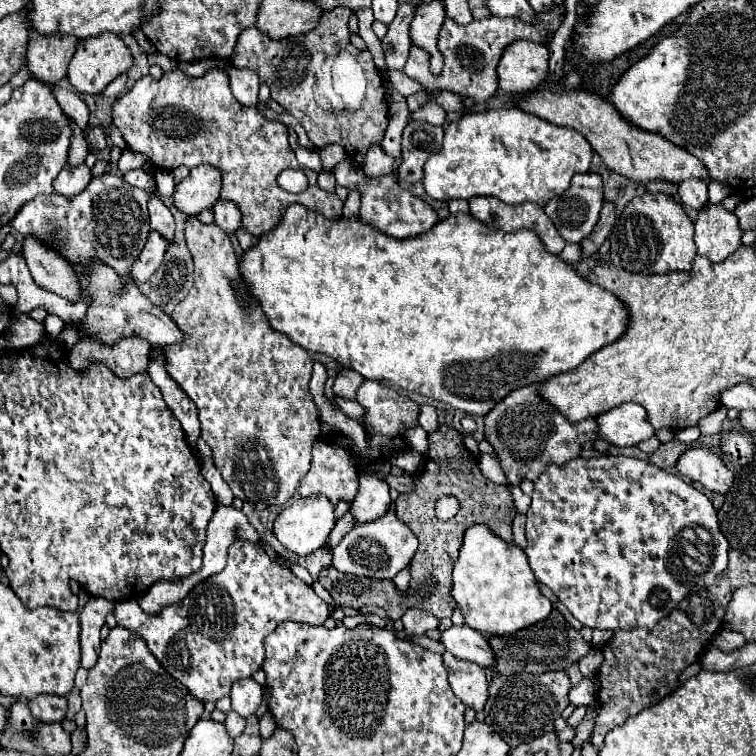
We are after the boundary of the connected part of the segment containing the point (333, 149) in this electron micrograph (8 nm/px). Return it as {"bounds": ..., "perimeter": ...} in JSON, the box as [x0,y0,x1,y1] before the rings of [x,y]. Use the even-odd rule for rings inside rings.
{"bounds":[319,145,347,173],"perimeter":[[[327,145],[319,153],[321,153],[321,165],[323,165],[321,169],[323,169],[323,173],[333,173],[335,165],[345,161],[345,157],[347,157],[345,149],[341,145]]]}

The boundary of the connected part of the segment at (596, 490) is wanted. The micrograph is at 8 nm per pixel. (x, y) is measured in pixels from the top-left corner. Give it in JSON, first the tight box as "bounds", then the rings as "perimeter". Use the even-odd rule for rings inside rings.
{"bounds":[525,455,729,629],"perimeter":[[[601,455],[601,457],[591,457],[591,459],[571,459],[563,465],[549,465],[547,471],[543,471],[539,475],[539,479],[535,481],[535,491],[533,491],[533,501],[531,507],[527,511],[527,527],[525,527],[525,535],[527,535],[527,557],[531,563],[531,569],[535,569],[535,577],[547,585],[557,597],[559,601],[571,611],[571,615],[581,621],[585,627],[591,629],[637,629],[637,627],[645,627],[651,629],[653,625],[657,625],[663,617],[667,617],[667,613],[671,613],[677,603],[691,591],[699,591],[699,589],[707,589],[713,585],[713,581],[717,579],[717,575],[721,575],[727,567],[727,551],[729,551],[729,541],[723,537],[723,533],[719,531],[719,519],[717,519],[717,511],[713,509],[711,501],[697,491],[693,485],[685,483],[683,479],[655,467],[649,461],[641,461],[641,459],[633,459],[633,457],[615,457],[615,455]],[[669,539],[671,539],[671,571],[669,571]]]}

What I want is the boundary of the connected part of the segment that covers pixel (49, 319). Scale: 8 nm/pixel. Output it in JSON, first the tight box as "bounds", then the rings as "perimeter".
{"bounds":[43,314,63,339],"perimeter":[[[48,314],[45,317],[45,321],[43,321],[43,325],[45,325],[45,331],[47,331],[47,335],[49,337],[53,337],[53,339],[57,339],[57,335],[59,335],[59,331],[63,329],[63,321],[57,317],[57,315]]]}

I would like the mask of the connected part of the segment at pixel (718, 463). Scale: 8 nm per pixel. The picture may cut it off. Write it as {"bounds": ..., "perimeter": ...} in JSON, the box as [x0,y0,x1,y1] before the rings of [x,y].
{"bounds":[677,449,733,493],"perimeter":[[[689,449],[677,461],[677,471],[691,481],[699,481],[705,489],[715,493],[727,493],[733,485],[733,471],[723,459],[709,449]]]}

